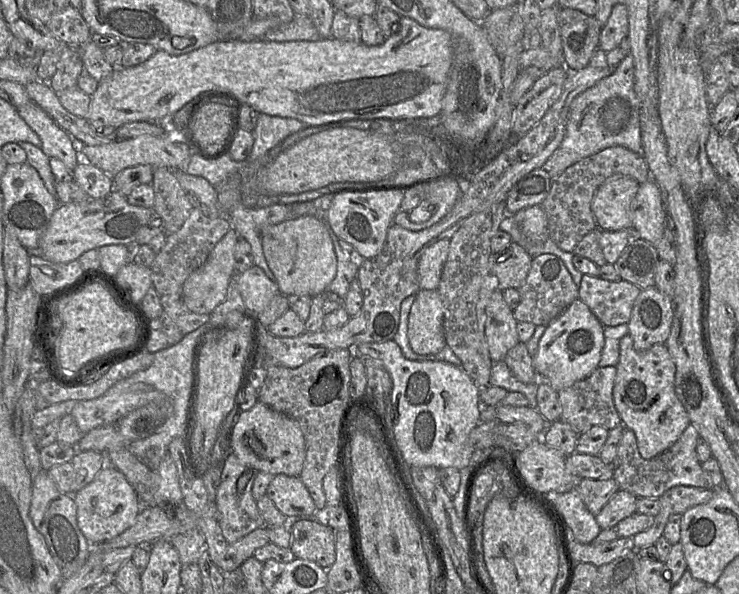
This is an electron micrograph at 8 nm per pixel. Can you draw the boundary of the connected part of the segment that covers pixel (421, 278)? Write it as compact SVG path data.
M443 239L427 247L418 261L418 285L422 290L437 290L446 263L450 242Z

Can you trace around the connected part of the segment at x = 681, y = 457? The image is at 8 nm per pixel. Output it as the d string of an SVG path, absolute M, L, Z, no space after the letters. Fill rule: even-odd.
M689 425L669 449L652 459L644 459L639 453L636 435L630 429L625 428L617 455L612 462L613 479L621 490L638 498L660 498L666 491L675 486L713 489L715 483L702 469L701 462L697 457L696 446L700 439L697 430Z

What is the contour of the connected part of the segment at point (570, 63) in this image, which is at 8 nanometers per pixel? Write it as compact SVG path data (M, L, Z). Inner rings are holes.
M572 8L558 10L562 40L563 64L569 70L589 66L593 54L599 49L601 24L595 16Z

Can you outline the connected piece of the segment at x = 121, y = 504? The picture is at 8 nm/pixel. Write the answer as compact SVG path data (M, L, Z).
M111 465L103 467L94 479L73 494L78 526L92 544L103 544L128 529L142 509L140 498L125 475Z

